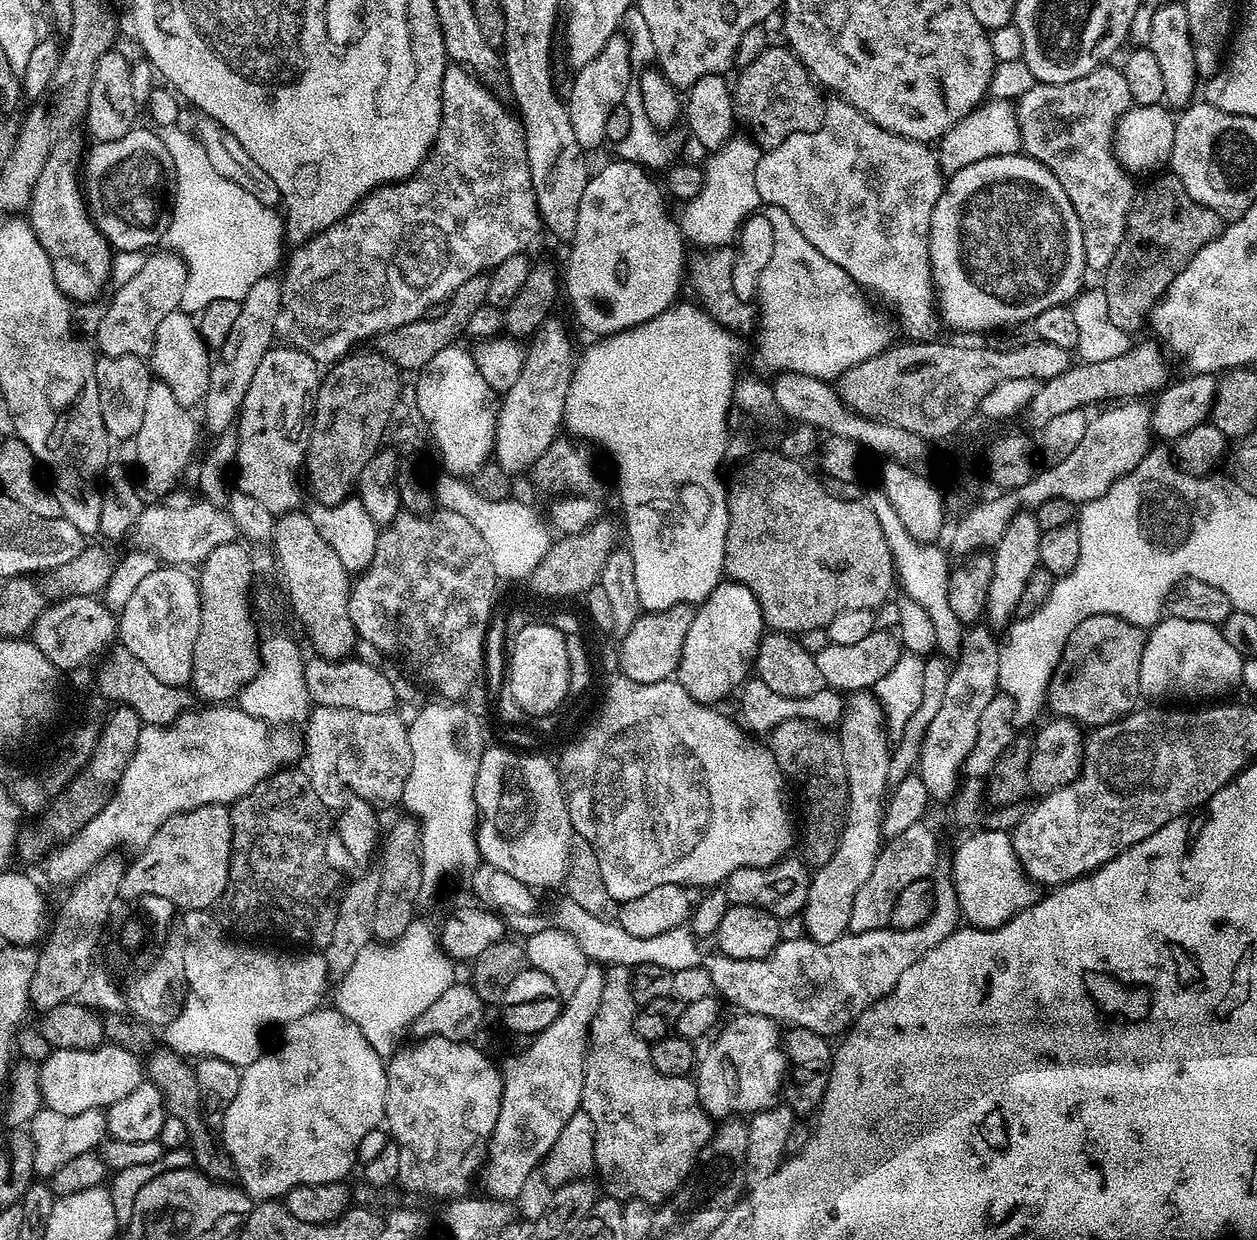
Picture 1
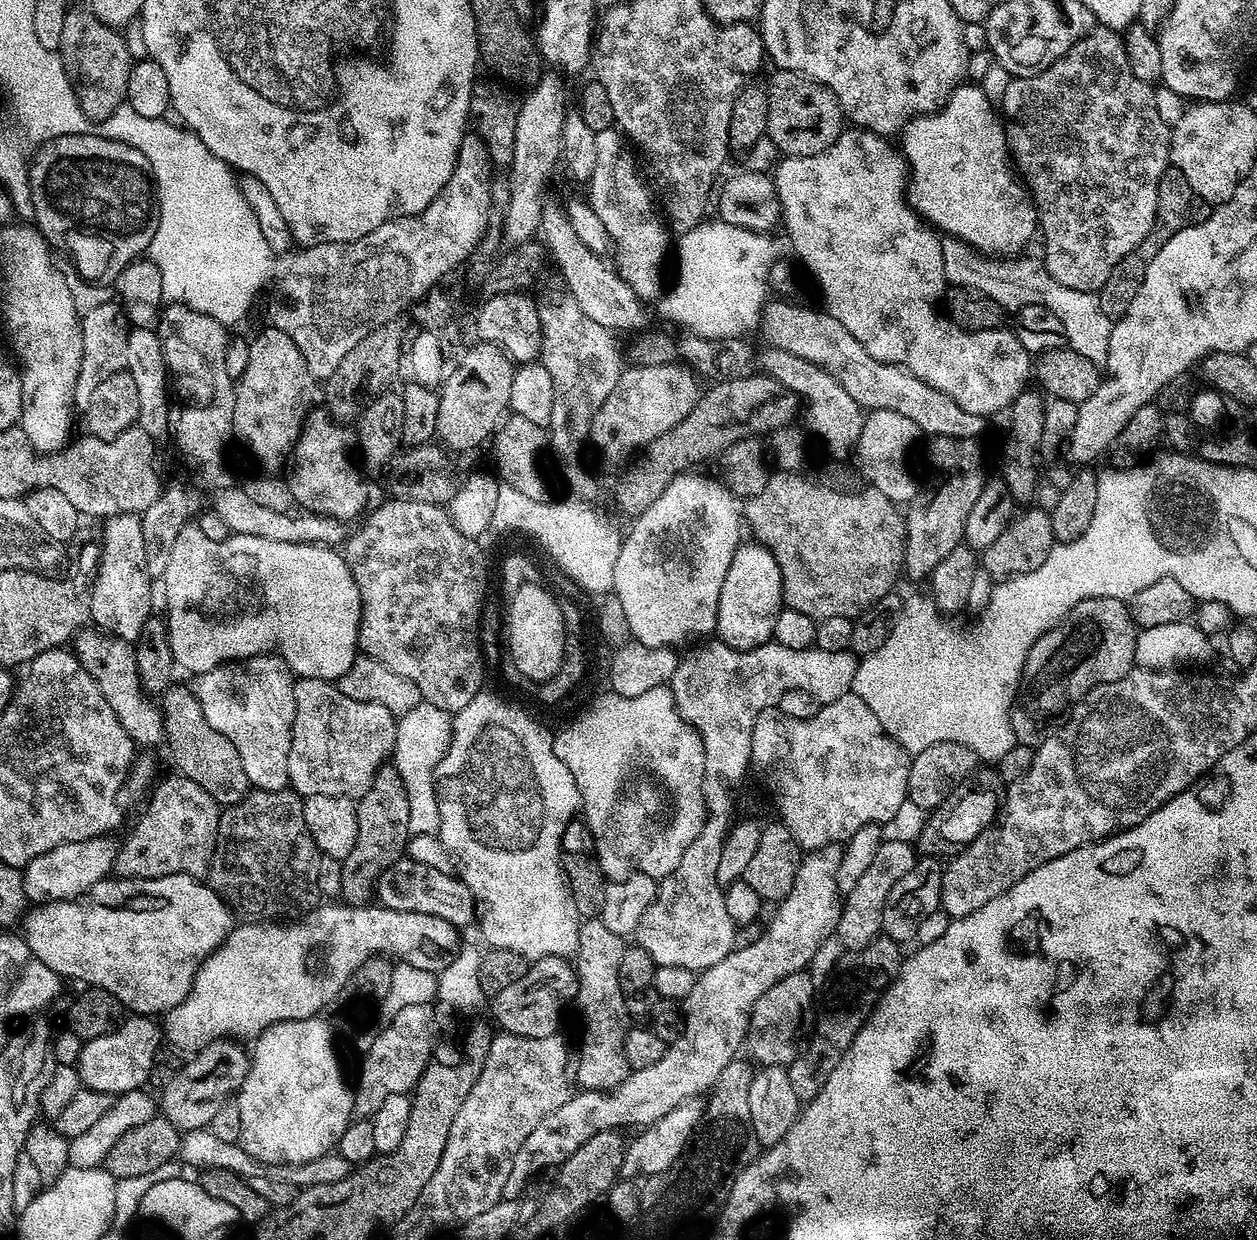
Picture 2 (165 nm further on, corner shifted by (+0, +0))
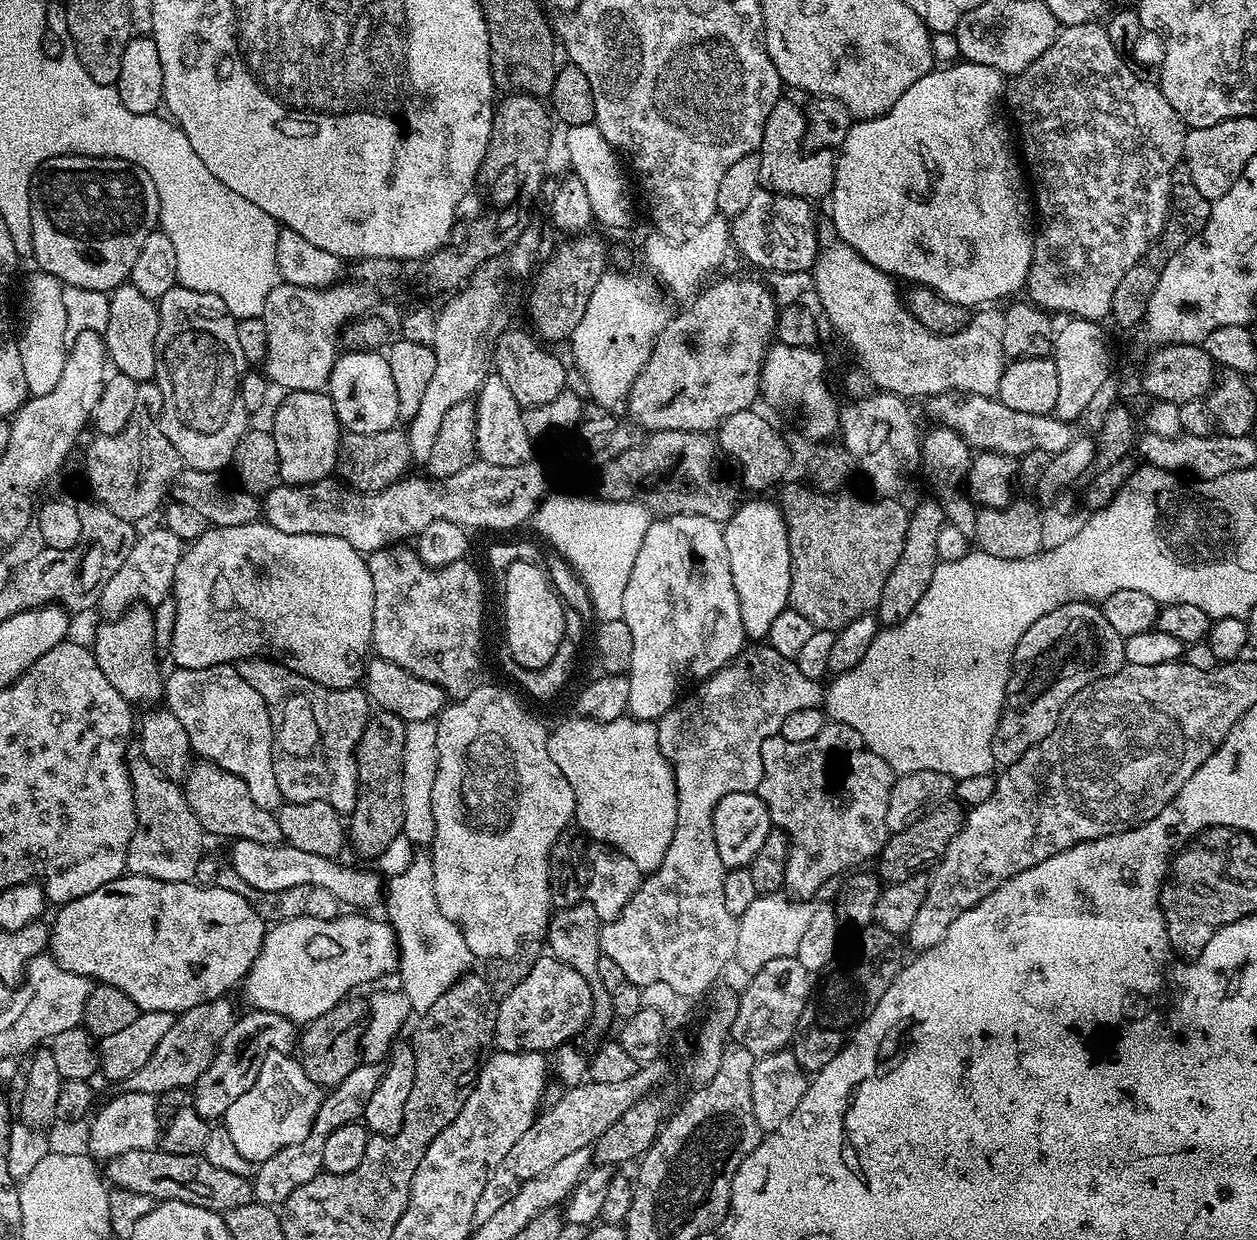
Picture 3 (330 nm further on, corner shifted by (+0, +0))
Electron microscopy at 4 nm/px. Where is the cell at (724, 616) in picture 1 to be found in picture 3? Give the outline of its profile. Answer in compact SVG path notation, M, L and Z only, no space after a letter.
M748 498L739 505L736 513L723 525L726 538L726 554L730 554L730 574L734 574L734 590L738 594L738 606L742 610L742 626L745 637L760 642L767 637L768 631L774 623L774 618L789 607L790 594L790 546L788 545L788 527L784 524L784 514L780 511L779 503L772 504L768 498Z

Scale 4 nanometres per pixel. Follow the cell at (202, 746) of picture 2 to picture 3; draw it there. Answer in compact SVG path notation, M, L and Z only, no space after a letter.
M193 763L182 781L182 787L190 810L194 810L198 822L209 837L229 836L228 840L232 842L249 840L264 844L279 844L283 841L284 835L276 821L276 812L262 810L262 806L258 806L258 802L250 798L250 790L246 790L246 782L222 770L217 764Z

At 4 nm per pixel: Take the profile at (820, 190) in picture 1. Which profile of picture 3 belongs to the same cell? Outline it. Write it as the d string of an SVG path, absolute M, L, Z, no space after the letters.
M821 227L819 233L821 241L827 242L821 247L814 265L814 296L820 299L819 311L828 315L833 330L856 351L856 356L860 359L857 360L859 367L864 369L877 389L901 398L927 398L955 392L970 396L996 396L999 393L1006 367L1006 353L1002 342L1003 311L988 306L977 311L958 334L934 334L926 330L926 326L922 326L922 322L918 322L914 314L910 314L905 297L896 289L897 281L893 277L878 270L878 266L870 266L870 262L866 262L866 258L859 256L850 245L844 244L839 238L833 238L831 227Z

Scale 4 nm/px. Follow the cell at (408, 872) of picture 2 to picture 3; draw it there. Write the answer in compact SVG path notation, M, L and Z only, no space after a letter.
M235 840L231 845L230 866L240 880L259 892L284 892L294 888L320 888L330 890L345 907L352 906L360 912L373 911L382 902L382 878L374 871L346 866L339 859L307 853L286 843L264 844L249 840Z

